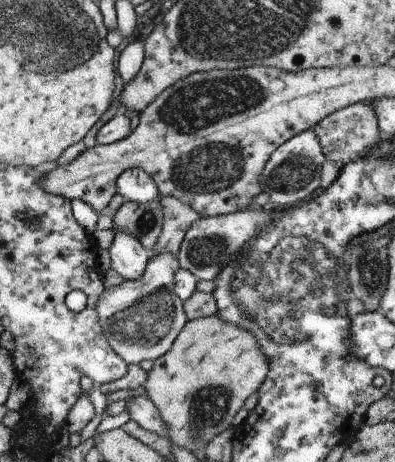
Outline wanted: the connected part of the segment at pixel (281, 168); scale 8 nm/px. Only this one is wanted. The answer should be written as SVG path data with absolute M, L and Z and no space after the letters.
M311 129L296 134L279 148L275 148L275 152L265 162L265 168L260 176L261 191L269 196L269 206L285 210L308 200L313 190L320 186L321 164L324 160L319 140Z

